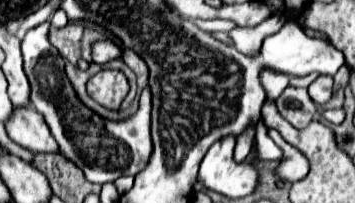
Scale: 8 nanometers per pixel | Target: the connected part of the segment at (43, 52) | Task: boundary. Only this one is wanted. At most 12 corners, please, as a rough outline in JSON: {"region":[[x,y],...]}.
{"region":[[51,23],[21,51],[31,103],[87,181],[137,175],[153,150],[151,91],[125,121],[75,95]]}

